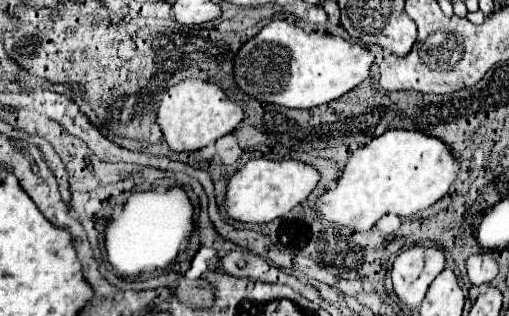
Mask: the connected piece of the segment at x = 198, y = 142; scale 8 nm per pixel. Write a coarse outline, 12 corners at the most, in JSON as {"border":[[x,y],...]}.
{"border":[[183,80],[157,122],[175,152],[231,134],[241,106],[217,84]]}

